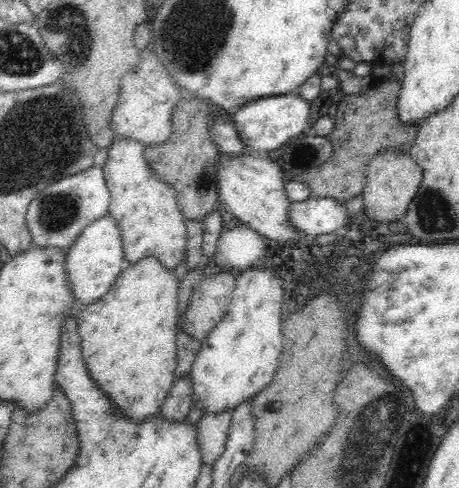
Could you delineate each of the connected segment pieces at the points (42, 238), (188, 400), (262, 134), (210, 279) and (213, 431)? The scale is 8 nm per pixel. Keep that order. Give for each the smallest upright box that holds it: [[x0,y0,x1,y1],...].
[[25,165,111,252],[159,374,193,420],[231,92,311,153],[179,270,236,341],[196,408,233,464]]

